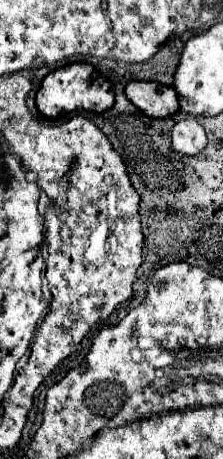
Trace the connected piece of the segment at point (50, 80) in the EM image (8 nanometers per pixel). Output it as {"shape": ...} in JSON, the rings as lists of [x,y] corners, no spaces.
{"shape":[[[87,62],[67,64],[49,72],[43,78],[41,88],[37,92],[37,108],[47,118],[59,118],[73,110],[87,110],[101,114],[107,108],[111,108],[113,102],[115,102],[115,92],[111,92],[111,82],[101,72],[95,72],[95,66]]]}

